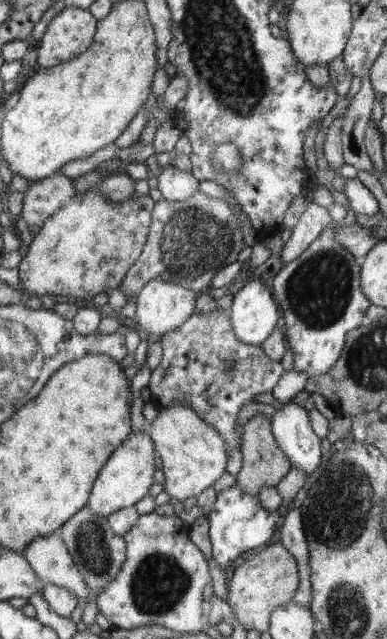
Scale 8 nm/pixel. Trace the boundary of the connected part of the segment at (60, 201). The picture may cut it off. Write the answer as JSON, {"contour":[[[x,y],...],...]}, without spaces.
{"contour":[[[58,171],[30,183],[23,199],[22,219],[31,233],[38,233],[44,222],[78,193],[72,180]]]}

